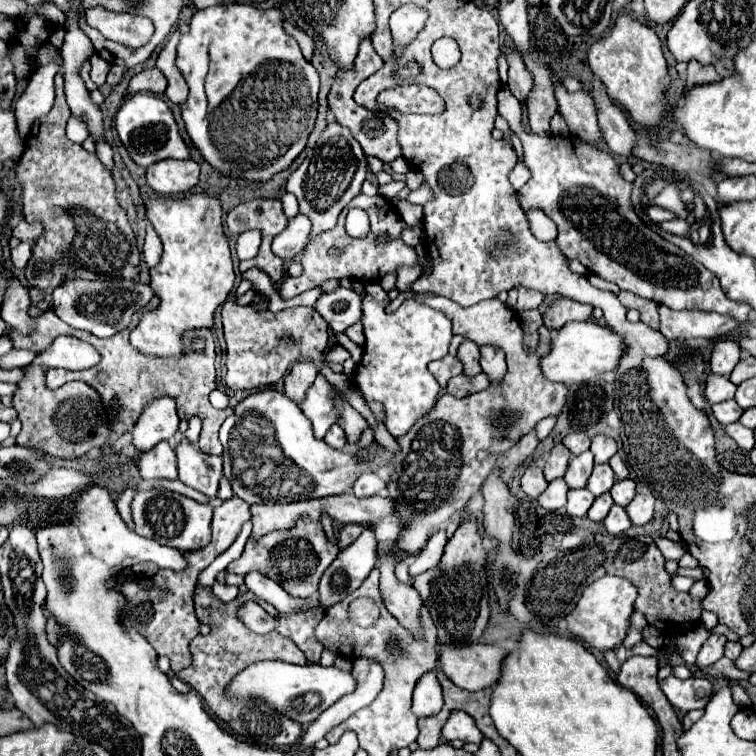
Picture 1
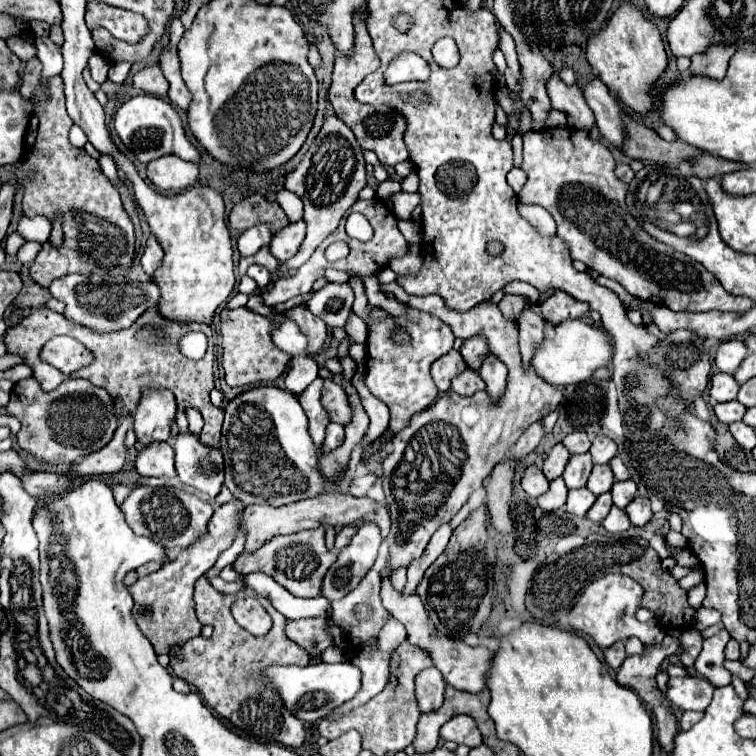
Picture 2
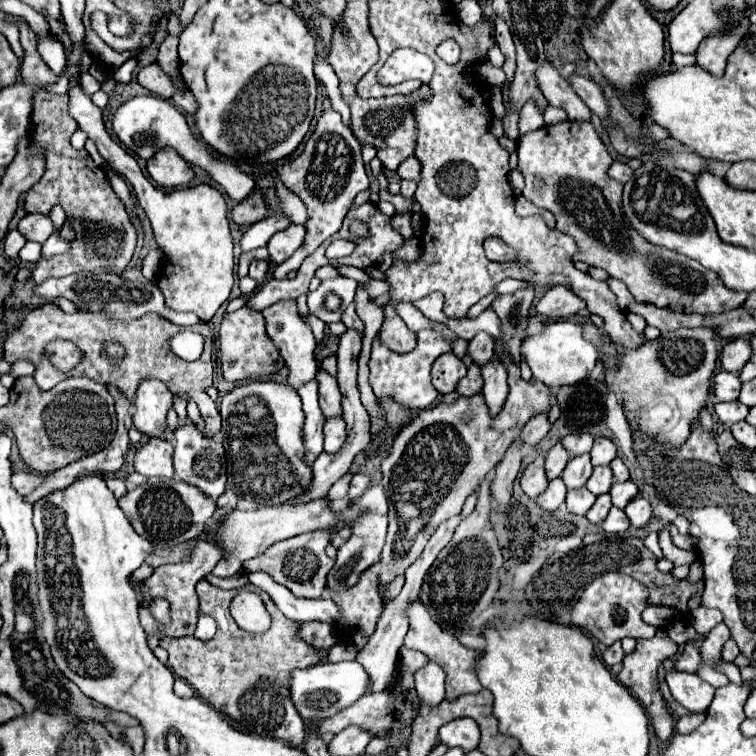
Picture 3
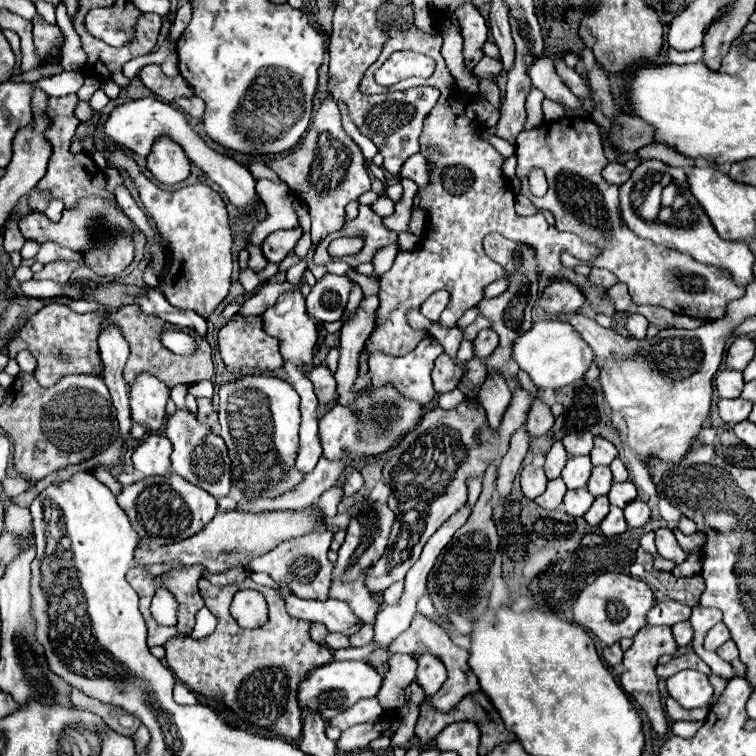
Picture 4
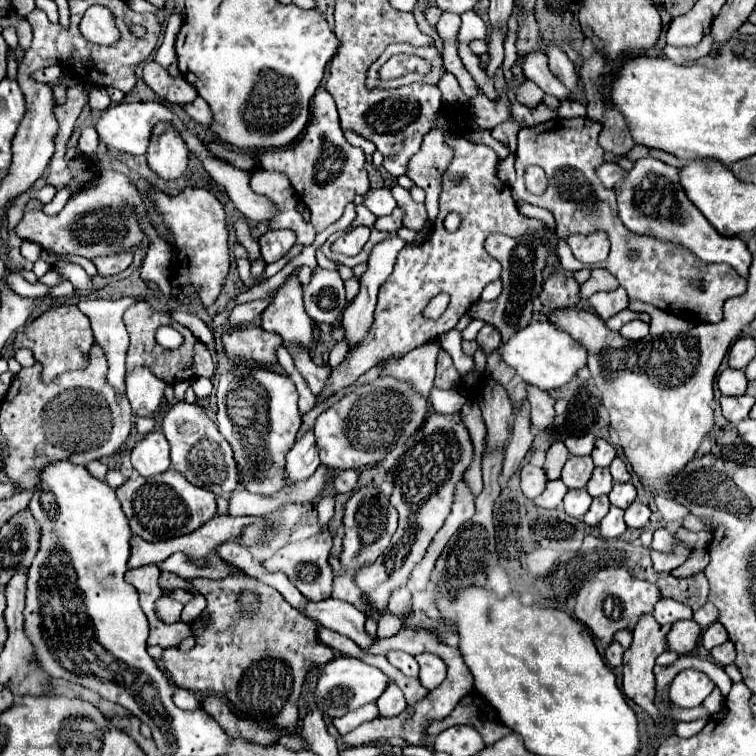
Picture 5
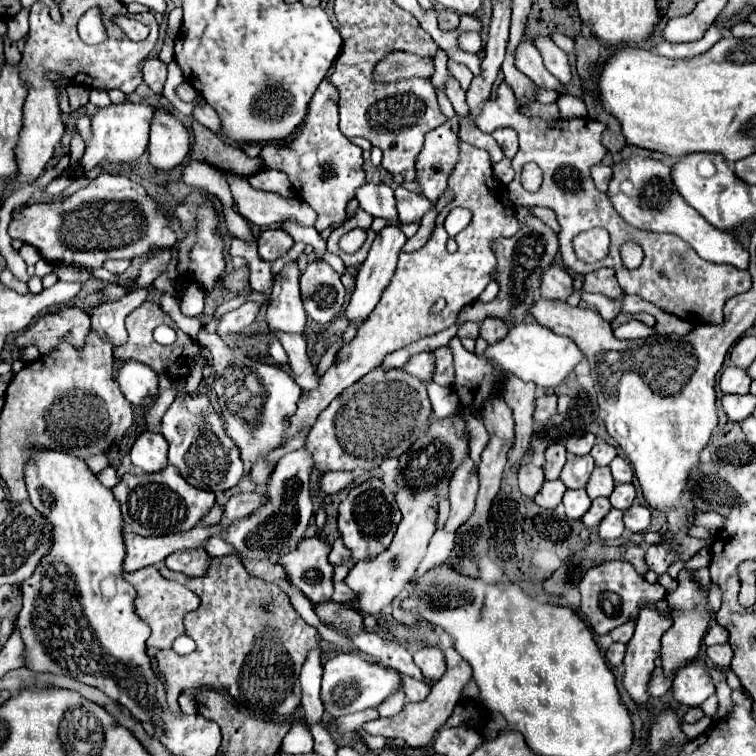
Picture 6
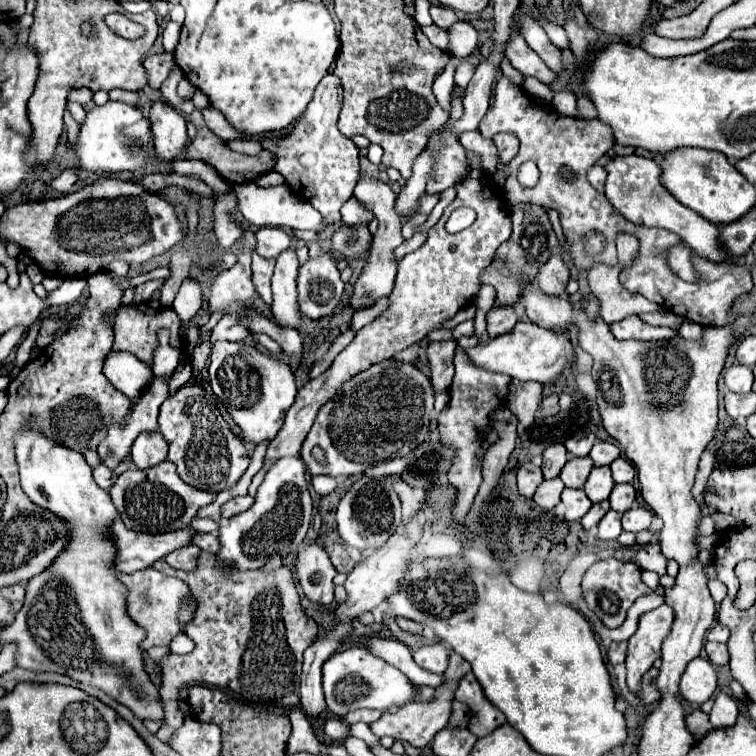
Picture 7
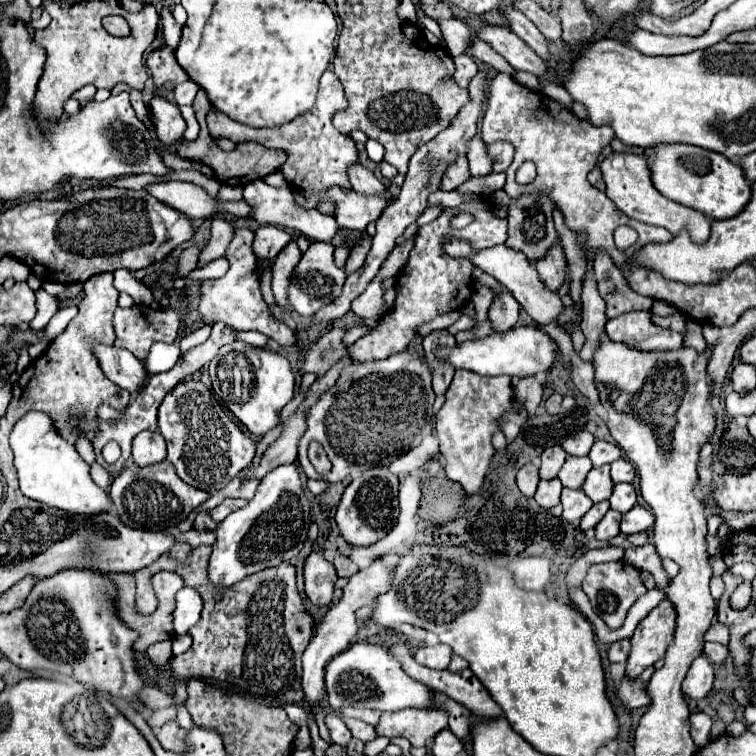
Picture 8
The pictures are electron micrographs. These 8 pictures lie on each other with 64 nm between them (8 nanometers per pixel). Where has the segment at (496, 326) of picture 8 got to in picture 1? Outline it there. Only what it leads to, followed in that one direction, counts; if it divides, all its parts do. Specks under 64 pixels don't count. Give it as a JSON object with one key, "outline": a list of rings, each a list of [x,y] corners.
{"outline":[[[464,340],[460,344],[458,358],[464,364],[464,374],[468,378],[472,378],[472,376],[476,376],[476,374],[482,372],[482,368],[480,368],[480,350],[478,350],[478,346],[472,340]]]}

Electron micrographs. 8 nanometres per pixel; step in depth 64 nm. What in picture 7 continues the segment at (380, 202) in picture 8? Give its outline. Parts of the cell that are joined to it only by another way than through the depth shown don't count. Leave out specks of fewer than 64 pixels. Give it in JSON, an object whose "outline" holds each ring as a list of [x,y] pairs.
{"outline":[[[354,196],[342,206],[342,224],[344,226],[354,226],[354,224],[370,222],[370,220],[372,220],[372,212],[364,210],[364,206]]]}

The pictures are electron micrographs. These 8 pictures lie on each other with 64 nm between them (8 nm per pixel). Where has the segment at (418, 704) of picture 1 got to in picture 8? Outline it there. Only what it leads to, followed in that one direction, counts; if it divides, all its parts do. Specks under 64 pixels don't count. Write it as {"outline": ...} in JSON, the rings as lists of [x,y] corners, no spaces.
{"outline":[[[436,644],[436,646],[424,646],[418,648],[414,652],[414,660],[426,668],[434,668],[434,670],[446,670],[452,658],[452,650],[450,646],[444,644]]]}

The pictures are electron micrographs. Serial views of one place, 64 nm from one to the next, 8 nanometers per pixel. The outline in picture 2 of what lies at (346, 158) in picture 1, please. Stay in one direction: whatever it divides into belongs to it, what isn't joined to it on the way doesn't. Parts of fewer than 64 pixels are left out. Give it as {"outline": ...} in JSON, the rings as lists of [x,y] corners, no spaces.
{"outline":[[[328,116],[320,134],[316,136],[316,144],[310,146],[302,162],[286,176],[284,182],[284,188],[298,194],[298,198],[304,202],[304,220],[308,224],[308,232],[298,254],[280,264],[278,269],[280,276],[286,276],[290,268],[300,268],[316,250],[316,244],[320,244],[328,234],[332,234],[338,228],[342,214],[356,202],[358,192],[366,186],[364,166],[366,162],[362,148],[356,142],[350,128],[336,116]]]}

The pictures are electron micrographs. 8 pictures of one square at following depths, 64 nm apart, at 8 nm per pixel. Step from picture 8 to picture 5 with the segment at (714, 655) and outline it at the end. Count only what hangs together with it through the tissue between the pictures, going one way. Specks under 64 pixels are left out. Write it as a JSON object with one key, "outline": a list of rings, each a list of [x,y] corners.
{"outline":[[[728,640],[728,642],[712,648],[712,650],[710,650],[710,656],[712,656],[716,662],[720,662],[720,664],[726,666],[726,664],[732,664],[732,662],[736,660],[736,648],[734,648],[734,644]]]}

